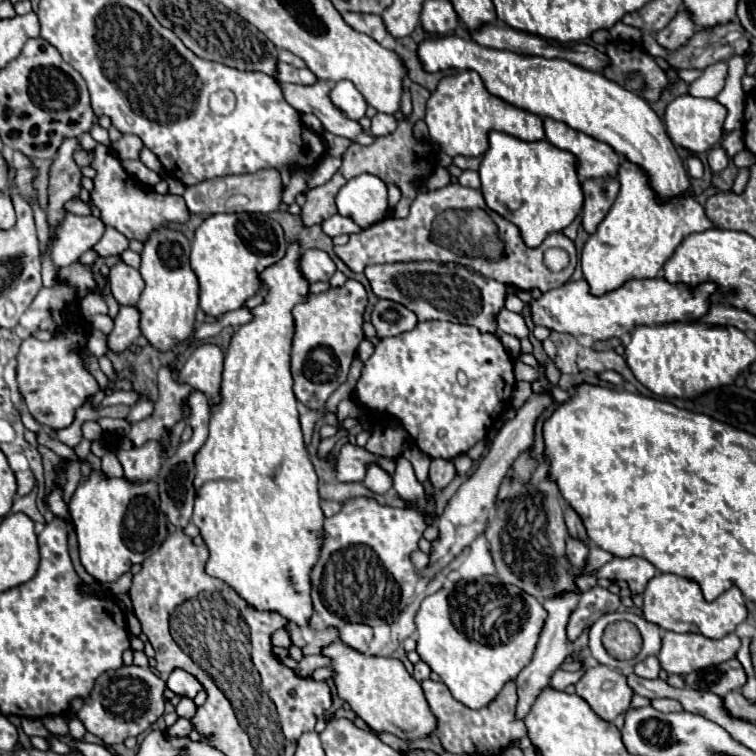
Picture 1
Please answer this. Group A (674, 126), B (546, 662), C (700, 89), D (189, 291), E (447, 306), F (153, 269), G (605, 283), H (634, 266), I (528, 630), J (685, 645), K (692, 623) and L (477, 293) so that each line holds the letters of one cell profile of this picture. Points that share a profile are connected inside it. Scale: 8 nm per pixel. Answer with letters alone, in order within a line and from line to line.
A
B
C
D F
E L
G H
I
J
K

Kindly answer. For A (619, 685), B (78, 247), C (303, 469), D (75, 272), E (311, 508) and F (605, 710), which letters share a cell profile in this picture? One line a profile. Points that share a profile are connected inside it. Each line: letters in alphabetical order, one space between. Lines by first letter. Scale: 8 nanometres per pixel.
A F
B
C E
D

